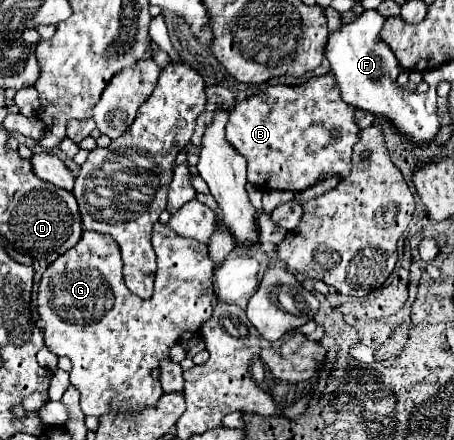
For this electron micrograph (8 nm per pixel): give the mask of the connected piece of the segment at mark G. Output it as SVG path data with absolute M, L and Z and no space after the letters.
M157 221L153 225L153 249L157 255L157 271L151 299L139 299L127 289L117 241L97 231L83 231L79 243L59 255L43 273L37 307L45 345L51 353L71 359L71 385L81 393L81 411L85 415L103 415L109 409L137 411L145 405L155 405L163 389L159 381L149 375L151 369L155 369L163 357L169 357L169 347L177 343L183 331L199 331L199 325L213 313L215 265L207 257L207 245L181 237L169 229L169 225Z

